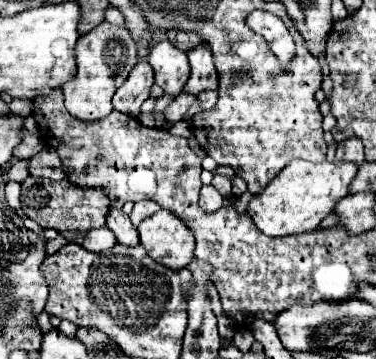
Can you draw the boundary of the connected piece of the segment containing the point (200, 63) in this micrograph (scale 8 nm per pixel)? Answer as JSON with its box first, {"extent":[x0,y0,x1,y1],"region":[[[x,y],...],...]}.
{"extent":[183,43,219,95],"region":[[[203,43],[195,51],[189,51],[189,63],[191,63],[191,75],[183,87],[185,93],[199,95],[201,91],[217,91],[219,87],[219,75],[213,65],[213,55],[211,49]]]}

